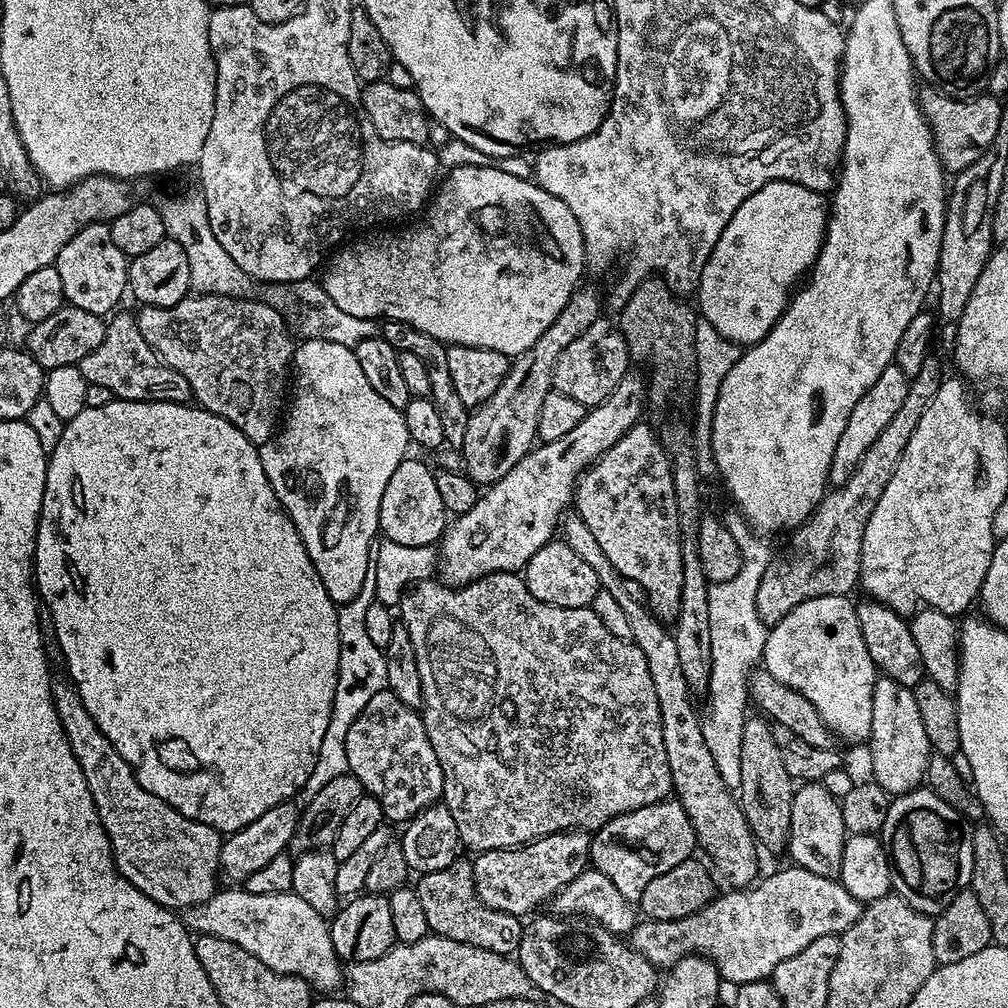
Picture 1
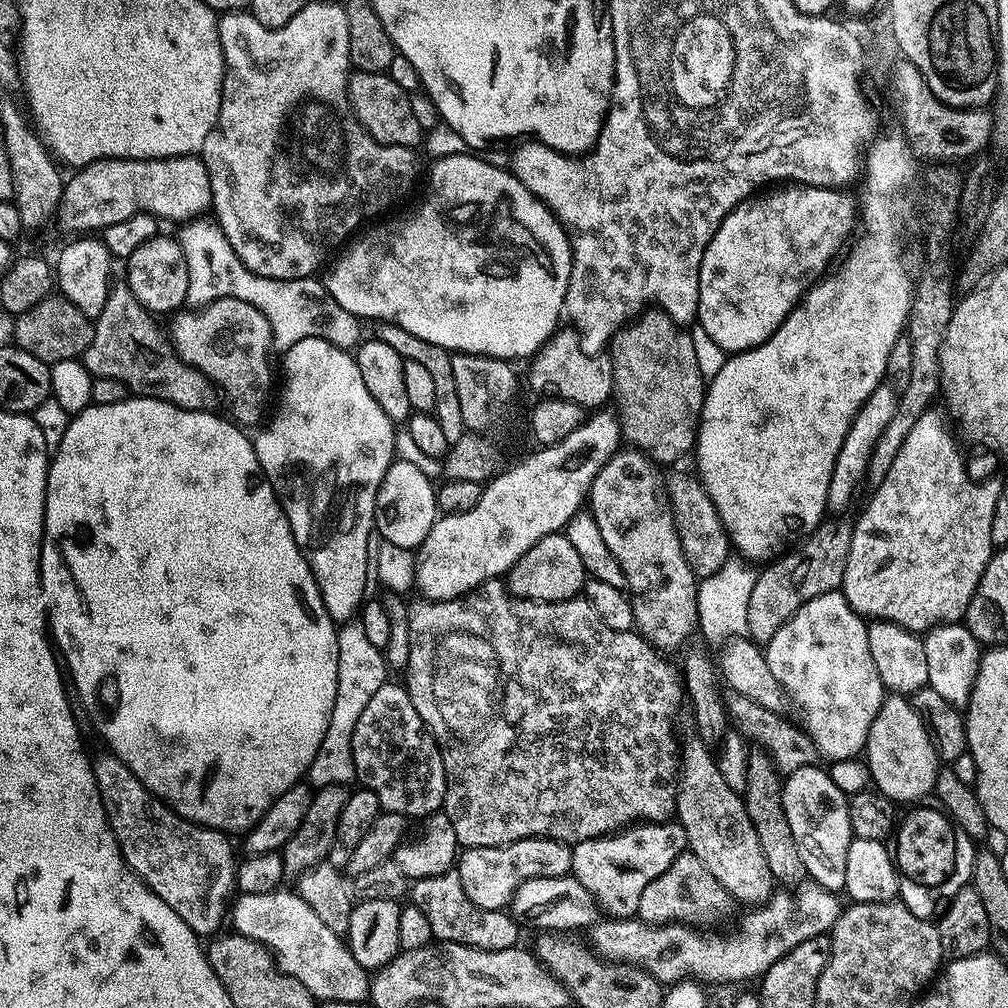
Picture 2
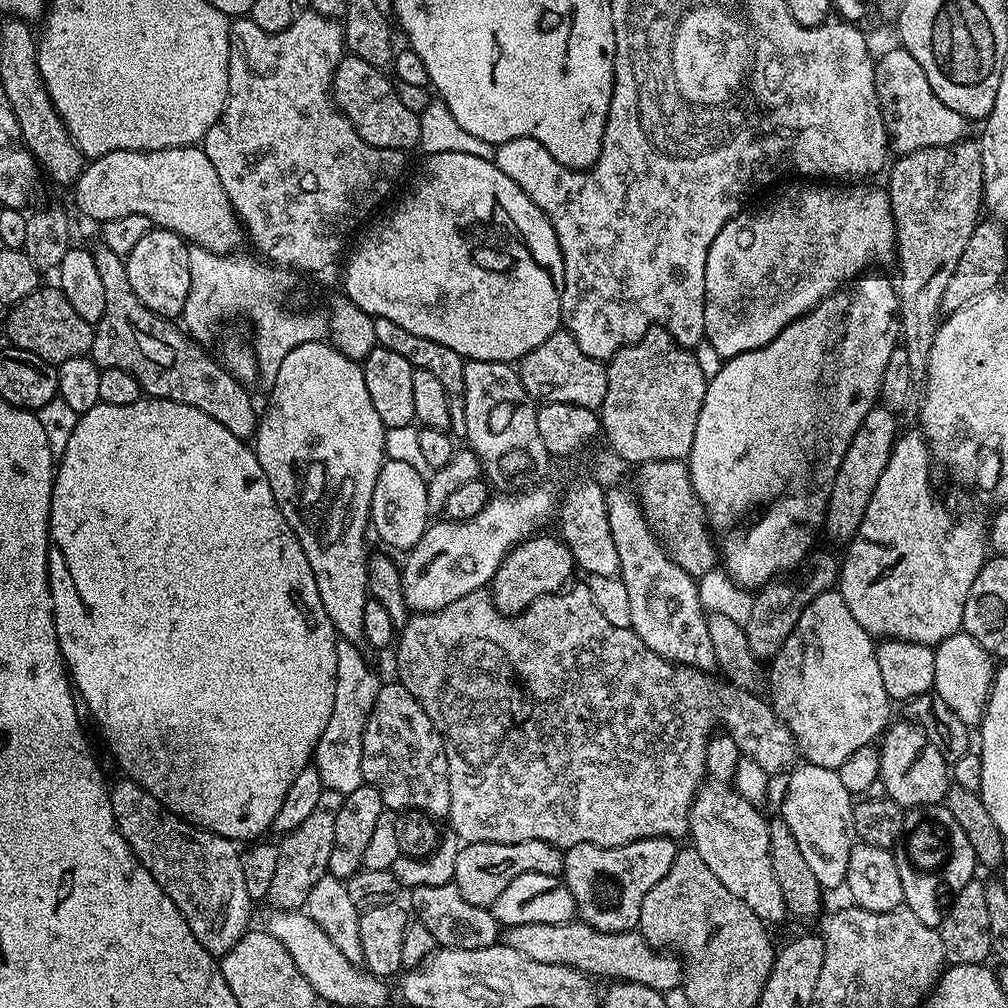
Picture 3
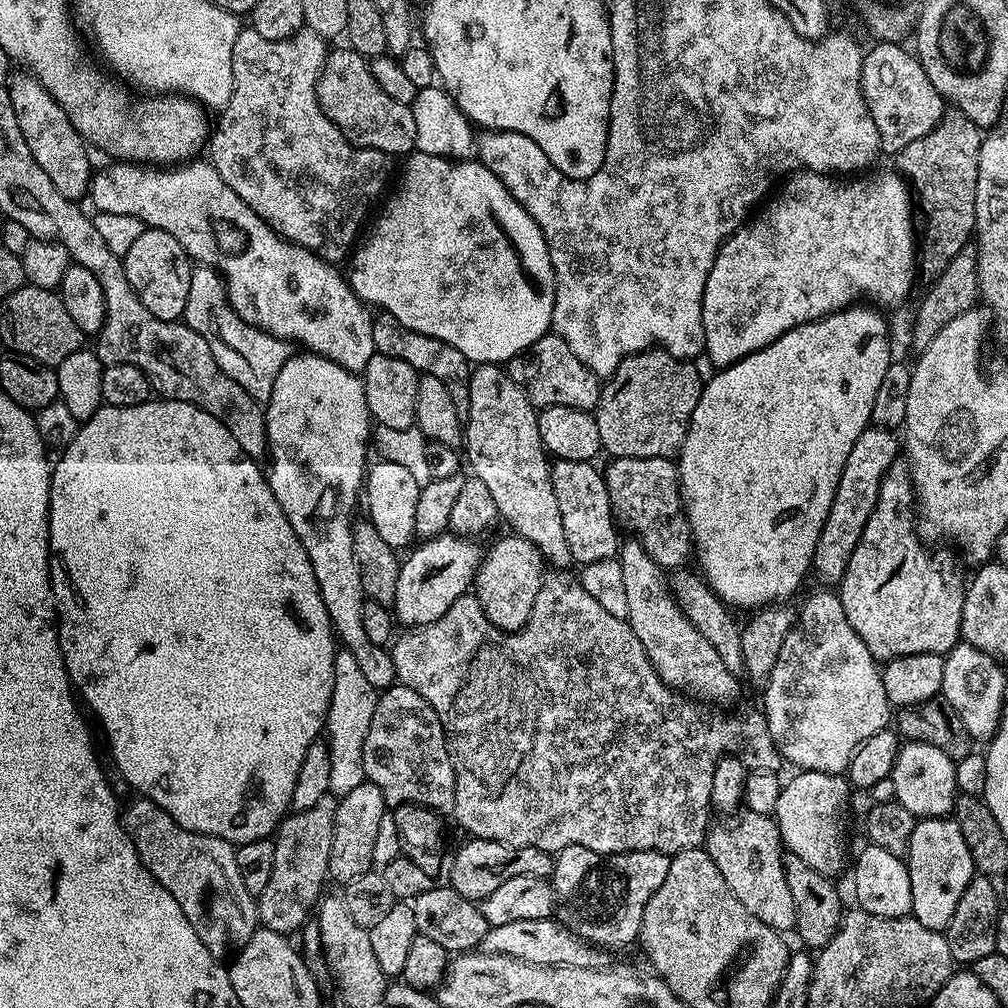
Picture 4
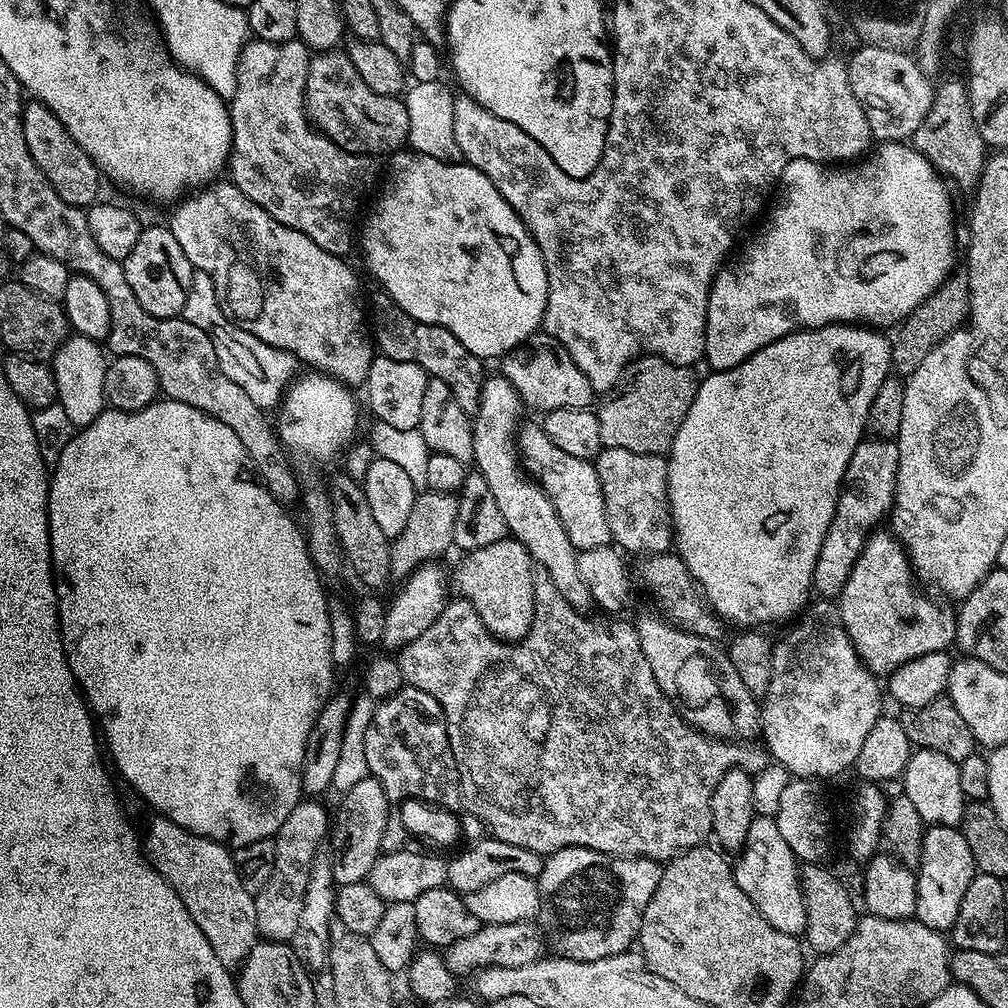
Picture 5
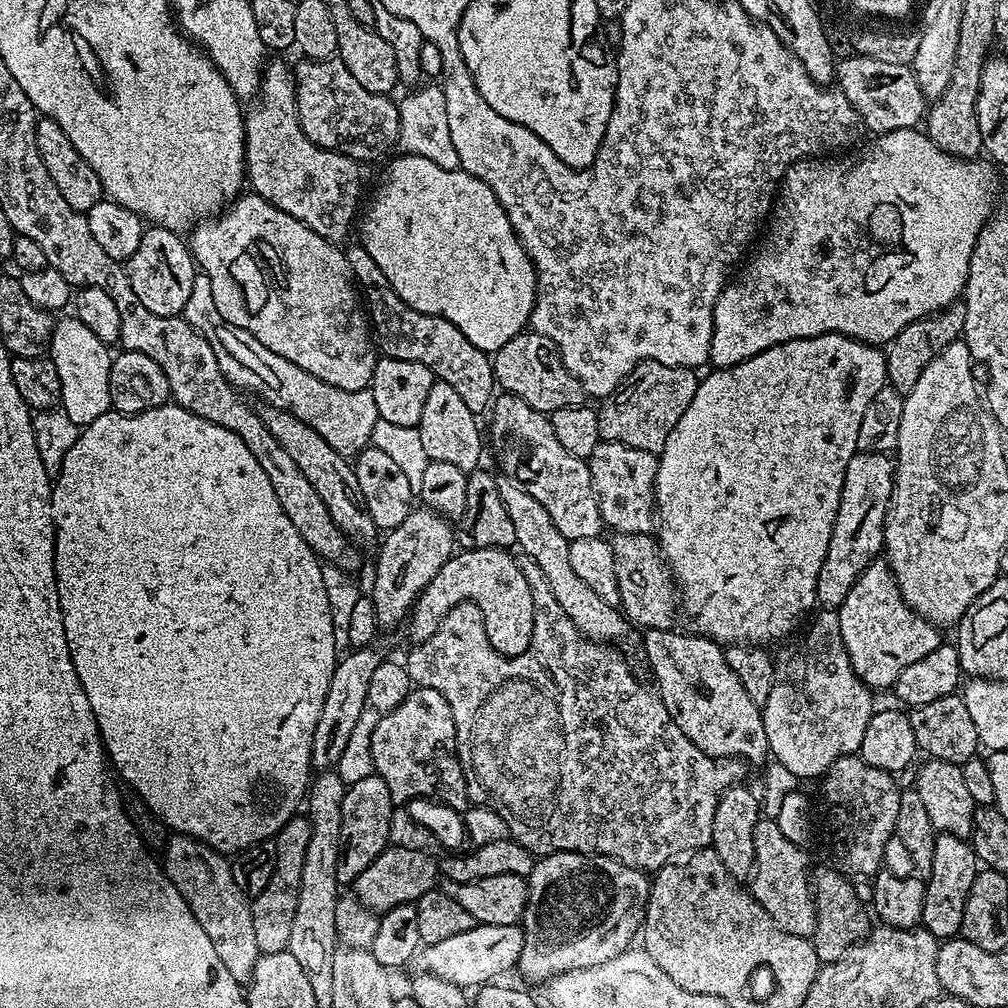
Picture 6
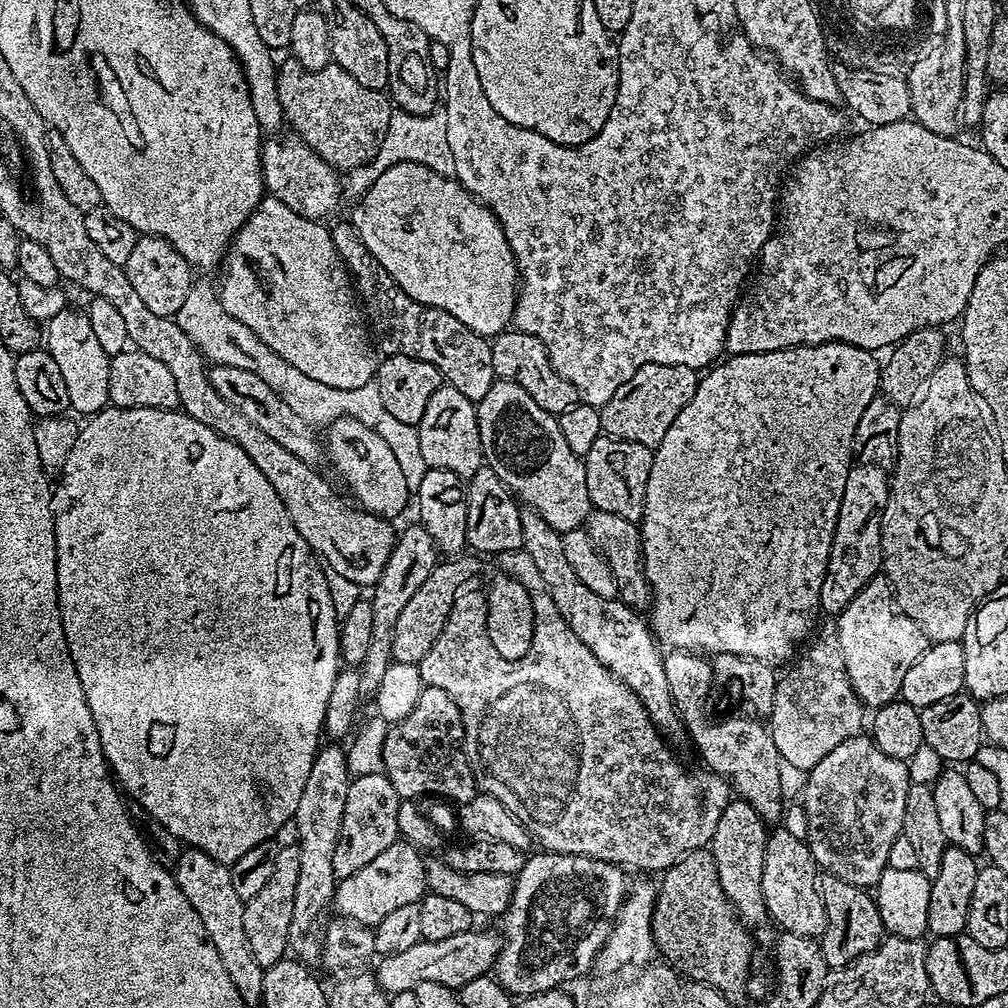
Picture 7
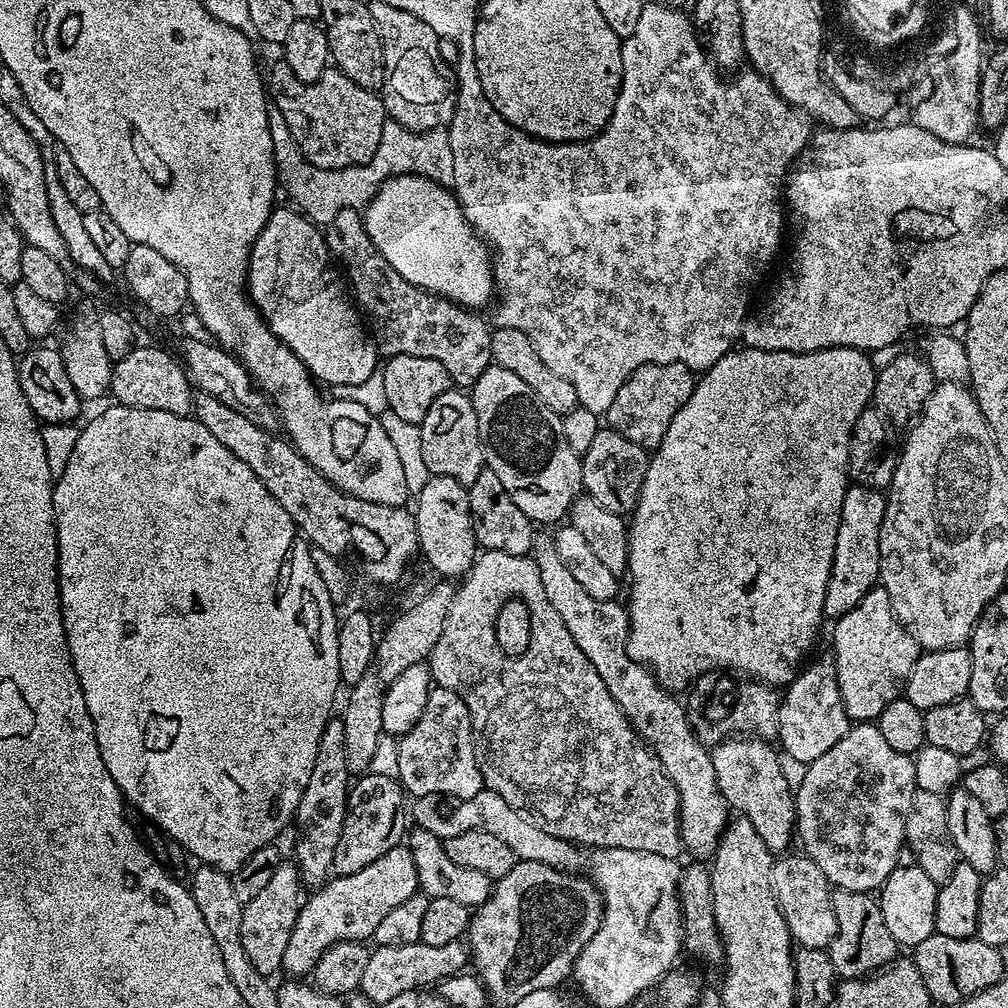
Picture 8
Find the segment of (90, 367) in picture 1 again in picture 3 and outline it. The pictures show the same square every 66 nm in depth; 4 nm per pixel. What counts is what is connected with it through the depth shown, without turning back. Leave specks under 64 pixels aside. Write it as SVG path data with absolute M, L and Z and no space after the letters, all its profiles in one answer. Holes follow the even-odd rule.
M103 246L97 249L92 252L92 257L94 266L98 266L98 275L102 277L102 286L106 286L106 310L99 322L94 325L96 337L90 353L93 363L101 370L117 368L132 372L134 378L138 378L141 393L158 400L173 400L179 404L201 408L203 412L210 414L210 418L222 422L222 426L226 426L226 430L230 430L230 434L234 434L239 440L251 441L256 435L258 408L256 412L247 390L244 389L247 387L241 381L235 380L219 359L211 360L210 357L204 356L203 350L200 349L203 347L179 327L176 329L171 319L156 315L141 302L128 281L125 257L114 254L114 250Z

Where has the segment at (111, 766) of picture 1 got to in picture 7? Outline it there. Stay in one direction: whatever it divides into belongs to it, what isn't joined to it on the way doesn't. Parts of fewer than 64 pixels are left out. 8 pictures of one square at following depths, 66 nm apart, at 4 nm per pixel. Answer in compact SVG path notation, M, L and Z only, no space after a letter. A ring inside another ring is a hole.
M185 847L174 865L174 875L182 894L194 906L194 914L202 918L202 926L206 926L206 934L210 942L214 942L214 950L218 950L218 958L222 958L222 966L226 974L230 974L230 982L234 982L234 990L242 994L242 1002L256 1006L264 998L264 967L254 958L250 951L250 941L246 938L246 926L242 926L244 900L238 898L232 881L232 869L229 865L219 864L210 854L197 848Z

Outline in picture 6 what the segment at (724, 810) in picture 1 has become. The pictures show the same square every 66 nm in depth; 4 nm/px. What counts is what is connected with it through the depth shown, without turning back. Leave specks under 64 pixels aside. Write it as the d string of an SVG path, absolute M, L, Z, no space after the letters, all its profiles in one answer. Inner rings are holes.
M761 818L754 830L754 862L750 873L752 897L786 934L811 937L816 925L816 901L810 883L810 863L801 845L790 842L775 819Z

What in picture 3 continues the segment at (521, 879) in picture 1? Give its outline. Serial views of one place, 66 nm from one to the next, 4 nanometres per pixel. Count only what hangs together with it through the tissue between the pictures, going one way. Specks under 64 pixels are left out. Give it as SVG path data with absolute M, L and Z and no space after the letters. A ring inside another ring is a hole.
M478 842L464 844L458 854L458 862L454 866L454 883L462 890L462 898L466 902L474 902L474 906L488 908L518 878L518 874L550 874L560 876L564 870L564 852L550 842L518 842L517 844L491 844Z

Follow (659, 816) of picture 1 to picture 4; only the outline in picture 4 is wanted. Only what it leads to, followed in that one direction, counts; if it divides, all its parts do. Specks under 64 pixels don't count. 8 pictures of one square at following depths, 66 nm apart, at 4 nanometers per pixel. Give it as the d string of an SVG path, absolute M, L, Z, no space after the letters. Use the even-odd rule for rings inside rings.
M570 846L558 853L552 866L550 883L556 894L555 915L571 932L589 944L595 944L597 948L624 948L631 940L635 941L639 937L646 902L650 902L654 890L662 886L666 870L670 870L670 856L667 852L638 850L618 856L603 856L594 850L586 850L586 846Z

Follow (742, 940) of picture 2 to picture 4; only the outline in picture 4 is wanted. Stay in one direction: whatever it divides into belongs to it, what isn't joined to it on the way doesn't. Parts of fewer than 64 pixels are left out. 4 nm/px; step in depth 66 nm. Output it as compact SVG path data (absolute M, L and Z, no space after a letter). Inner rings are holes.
M522 918L522 922L506 922L502 926L491 926L486 938L482 938L479 951L502 954L542 966L565 964L579 968L607 968L610 964L609 953L605 949L589 944L556 918Z

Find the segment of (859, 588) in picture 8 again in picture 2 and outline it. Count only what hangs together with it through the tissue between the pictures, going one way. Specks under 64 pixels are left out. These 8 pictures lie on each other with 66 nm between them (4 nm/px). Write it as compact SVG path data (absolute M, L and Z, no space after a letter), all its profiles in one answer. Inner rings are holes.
M882 383L874 390L874 394L870 394L870 398L866 398L866 402L862 402L862 410L858 410L854 422L850 422L846 442L842 442L842 450L838 450L838 462L834 462L834 474L830 474L828 507L833 513L844 514L844 511L851 506L860 483L862 485L865 483L870 454L874 454L874 444L881 437L882 430L886 430L890 418L894 418L894 410L899 401L897 389L893 388L891 383Z

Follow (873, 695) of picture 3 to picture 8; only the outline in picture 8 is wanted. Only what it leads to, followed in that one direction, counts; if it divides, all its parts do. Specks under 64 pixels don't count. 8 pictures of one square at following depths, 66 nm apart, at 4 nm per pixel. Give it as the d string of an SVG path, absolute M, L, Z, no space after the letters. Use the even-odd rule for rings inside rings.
M825 658L814 661L806 668L797 671L792 683L783 689L778 714L778 744L788 756L809 765L814 762L814 758L822 758L822 754L826 754L834 742L846 735L850 721L842 706L835 663Z

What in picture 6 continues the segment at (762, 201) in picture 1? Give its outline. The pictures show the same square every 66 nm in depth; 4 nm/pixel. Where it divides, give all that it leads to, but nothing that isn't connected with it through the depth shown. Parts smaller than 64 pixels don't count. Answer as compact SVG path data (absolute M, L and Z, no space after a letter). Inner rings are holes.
M919 127L881 132L872 138L872 141L861 152L851 152L847 153L849 154L848 160L843 160L840 157L843 155L840 154L824 154L819 158L795 160L785 170L784 178L780 181L779 189L774 197L766 231L755 245L756 253L754 253L755 248L751 253L752 261L748 265L745 263L735 273L734 279L724 285L722 294L714 306L714 330L708 355L713 369L732 368L782 342L809 340L811 336L821 336L831 332L837 332L840 336L849 336L852 340L861 340L863 344L884 346L906 326L910 326L910 322L920 320L924 316L931 316L934 312L946 310L963 297L964 287L970 274L970 258L978 242L978 234L994 216L992 207L995 206L996 195L1000 192L1000 180L995 172L997 169L984 158L965 158L944 152L930 139L927 131Z

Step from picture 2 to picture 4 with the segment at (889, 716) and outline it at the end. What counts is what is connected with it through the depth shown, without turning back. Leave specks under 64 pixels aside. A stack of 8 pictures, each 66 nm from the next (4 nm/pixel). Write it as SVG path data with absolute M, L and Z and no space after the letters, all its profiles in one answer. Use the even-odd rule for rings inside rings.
M904 742L893 764L890 785L895 803L906 806L910 814L917 818L930 816L947 817L953 811L958 797L956 787L956 761L950 759L938 746L926 742Z

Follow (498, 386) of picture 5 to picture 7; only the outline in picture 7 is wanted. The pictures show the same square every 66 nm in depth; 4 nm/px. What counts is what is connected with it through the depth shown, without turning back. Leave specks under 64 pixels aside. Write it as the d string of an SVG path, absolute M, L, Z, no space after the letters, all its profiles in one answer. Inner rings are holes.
M531 510L521 511L520 517L524 535L522 551L530 554L530 559L537 564L542 582L546 582L546 590L550 598L554 598L554 606L558 606L558 614L562 614L570 630L582 638L582 646L587 646L590 654L594 654L594 658L598 658L598 662L602 662L614 678L621 680L640 699L646 714L661 733L669 737L681 735L680 717L676 714L676 703L666 682L664 656L656 653L657 641L649 625L640 621L641 613L637 609L627 608L618 598L607 600L586 587L578 574L574 574L570 562L566 562L561 533L556 532L546 518Z

